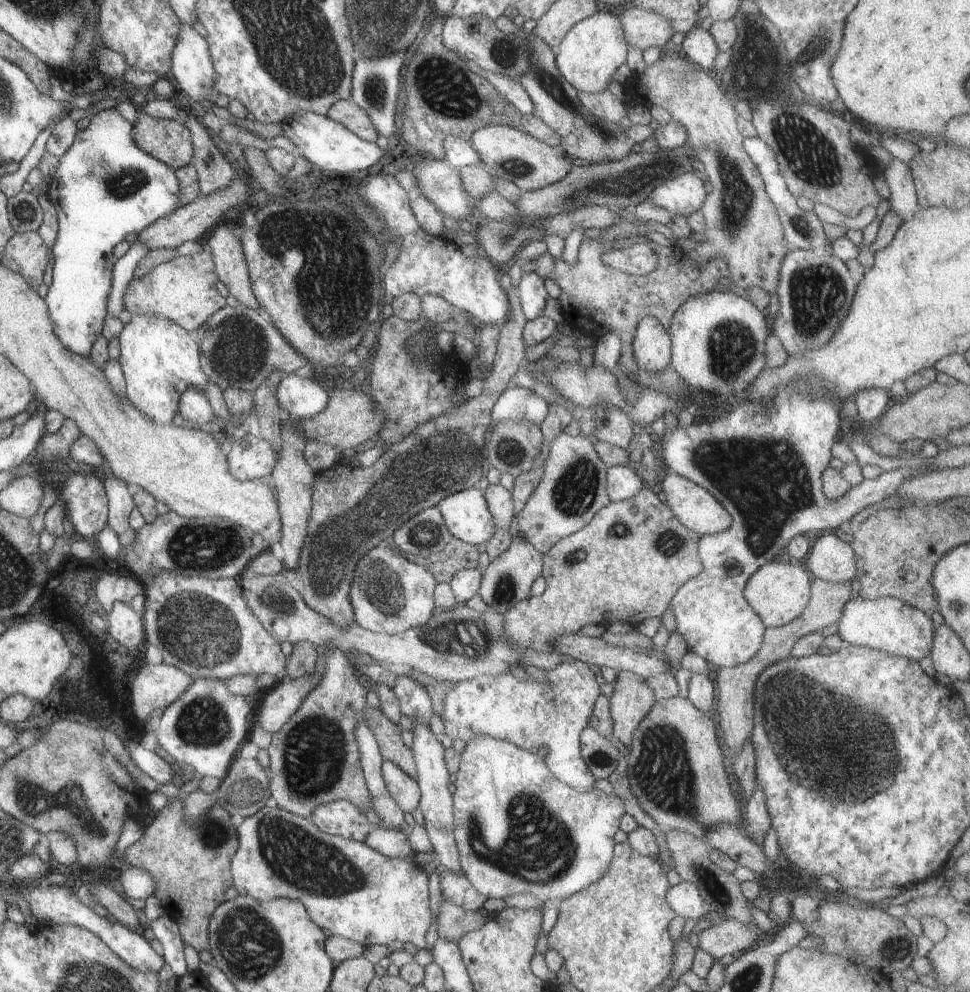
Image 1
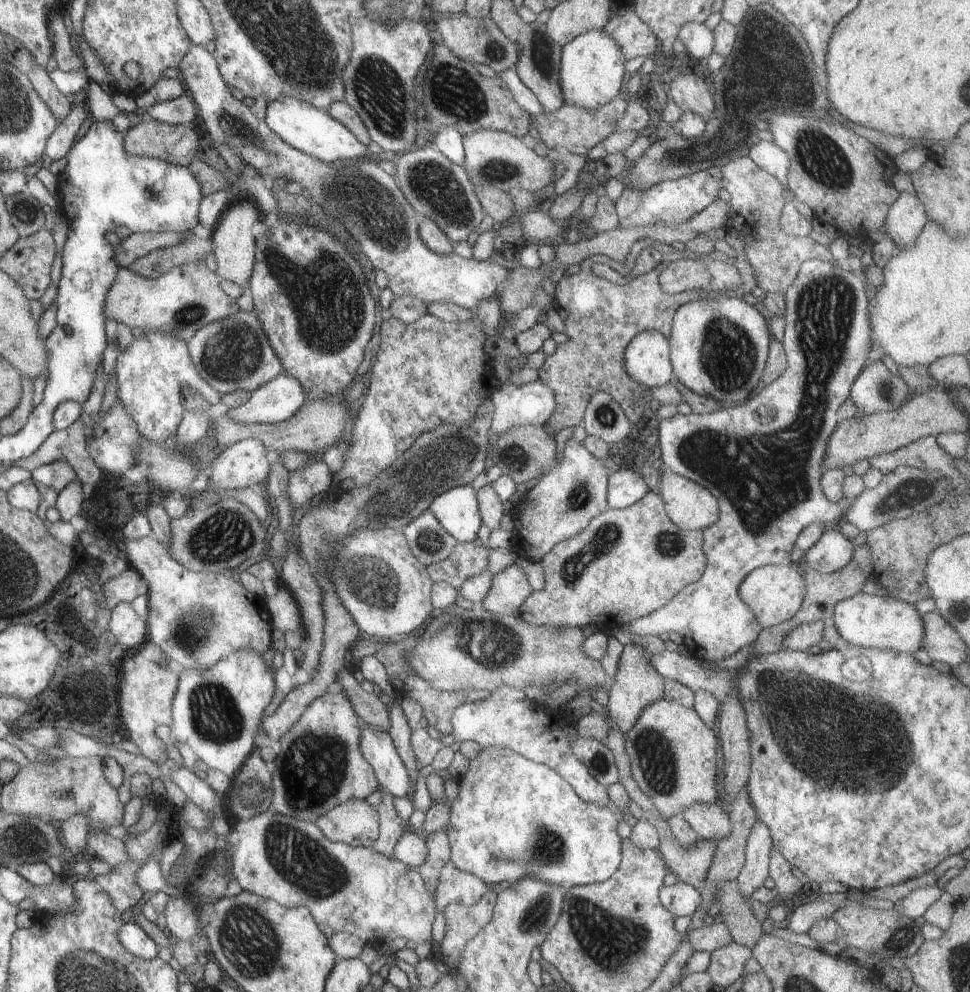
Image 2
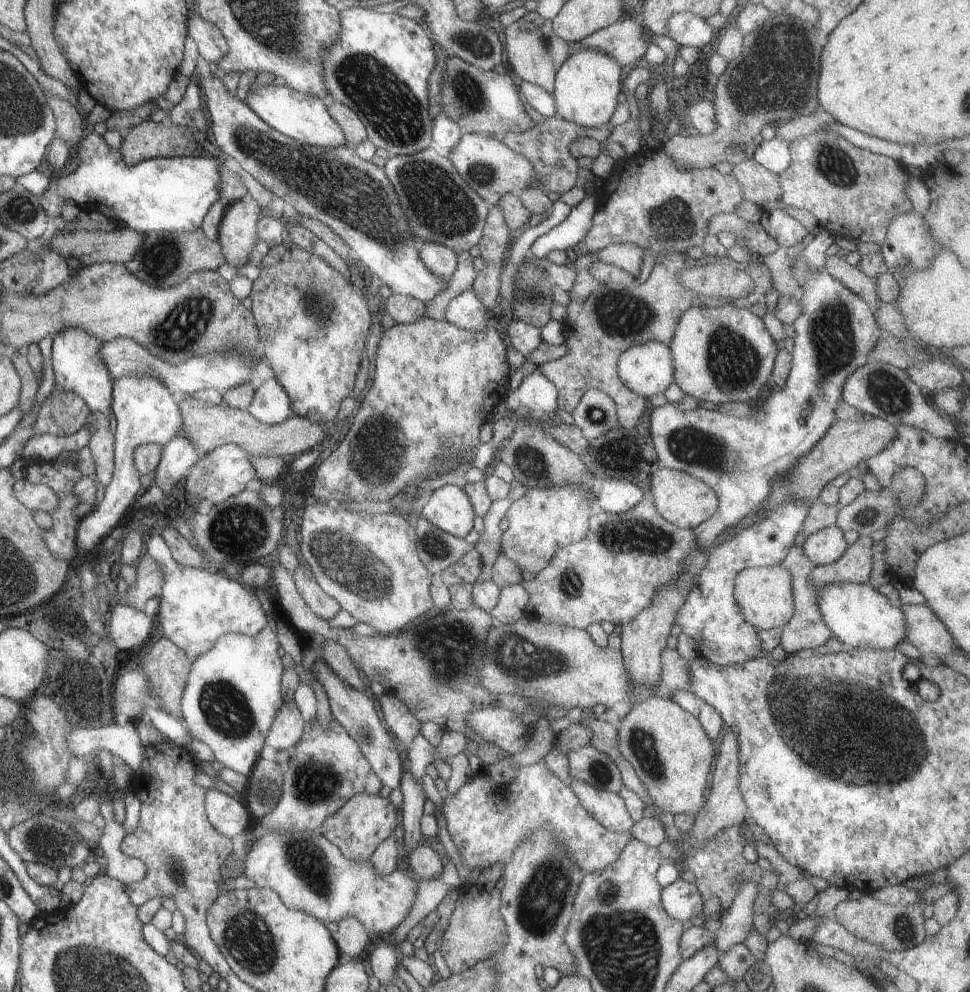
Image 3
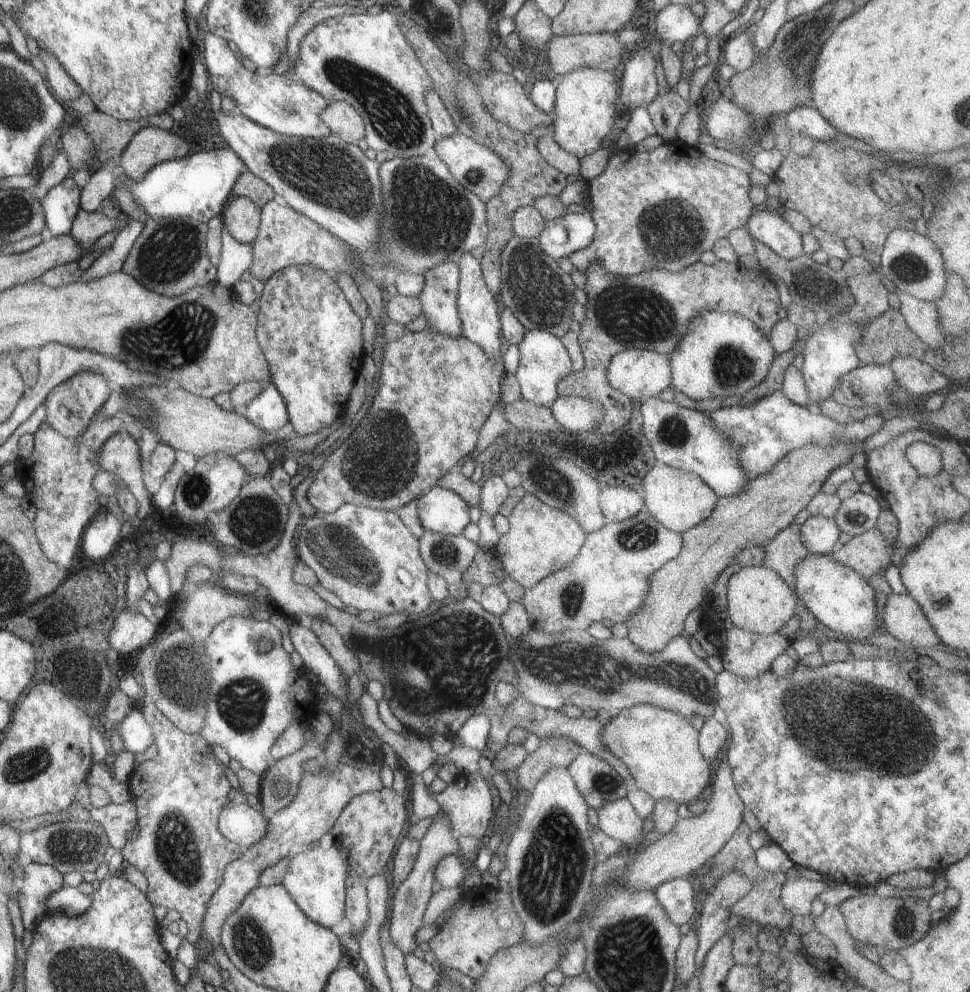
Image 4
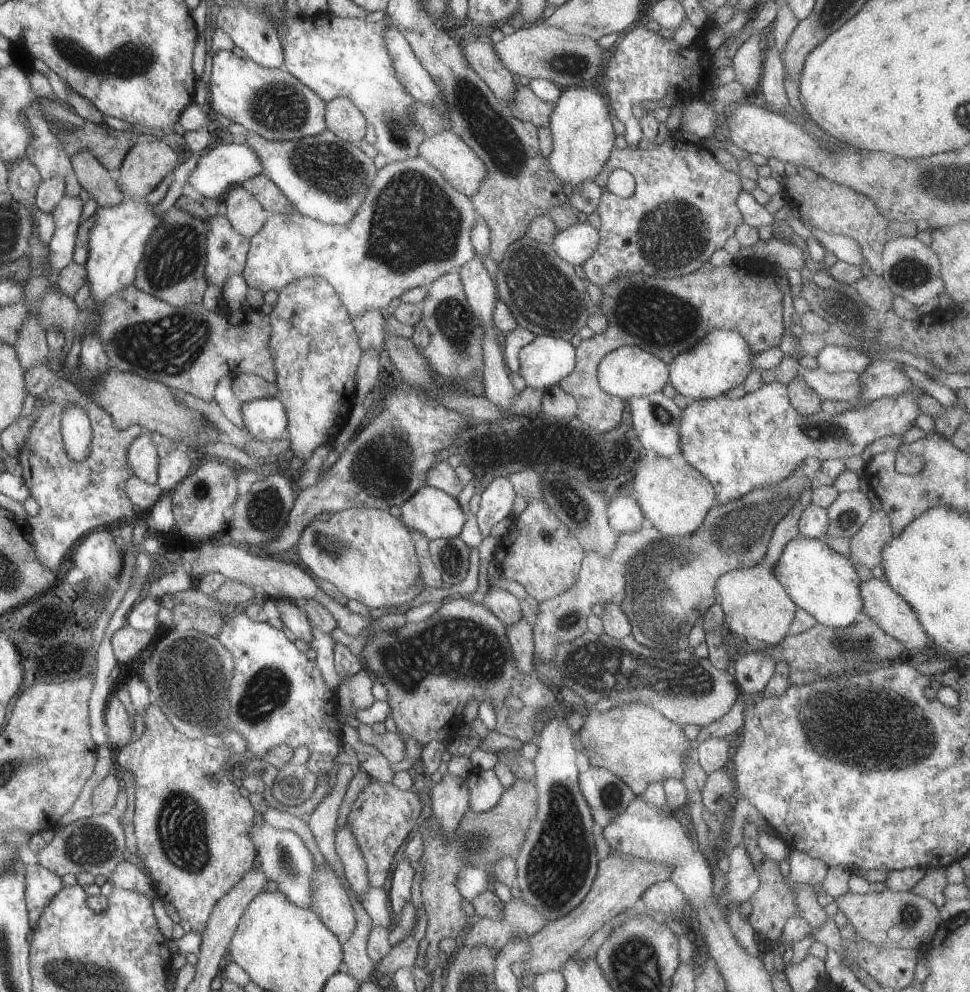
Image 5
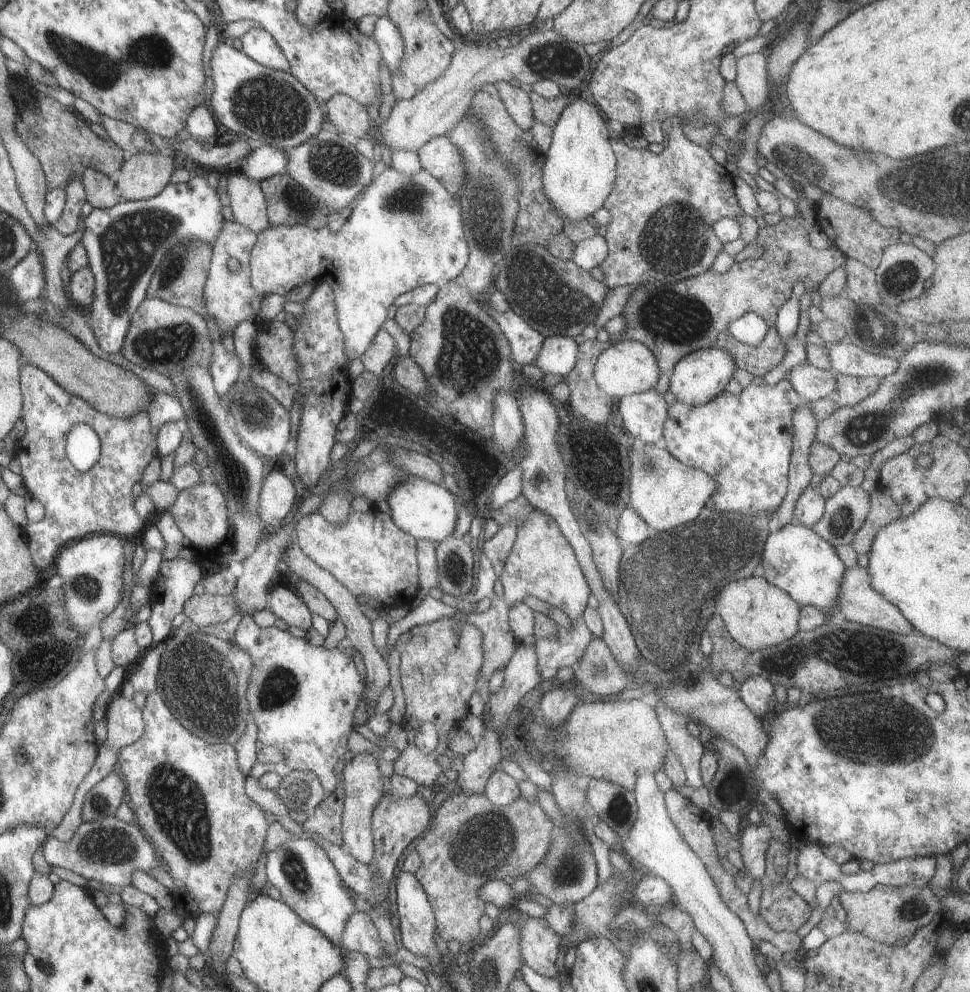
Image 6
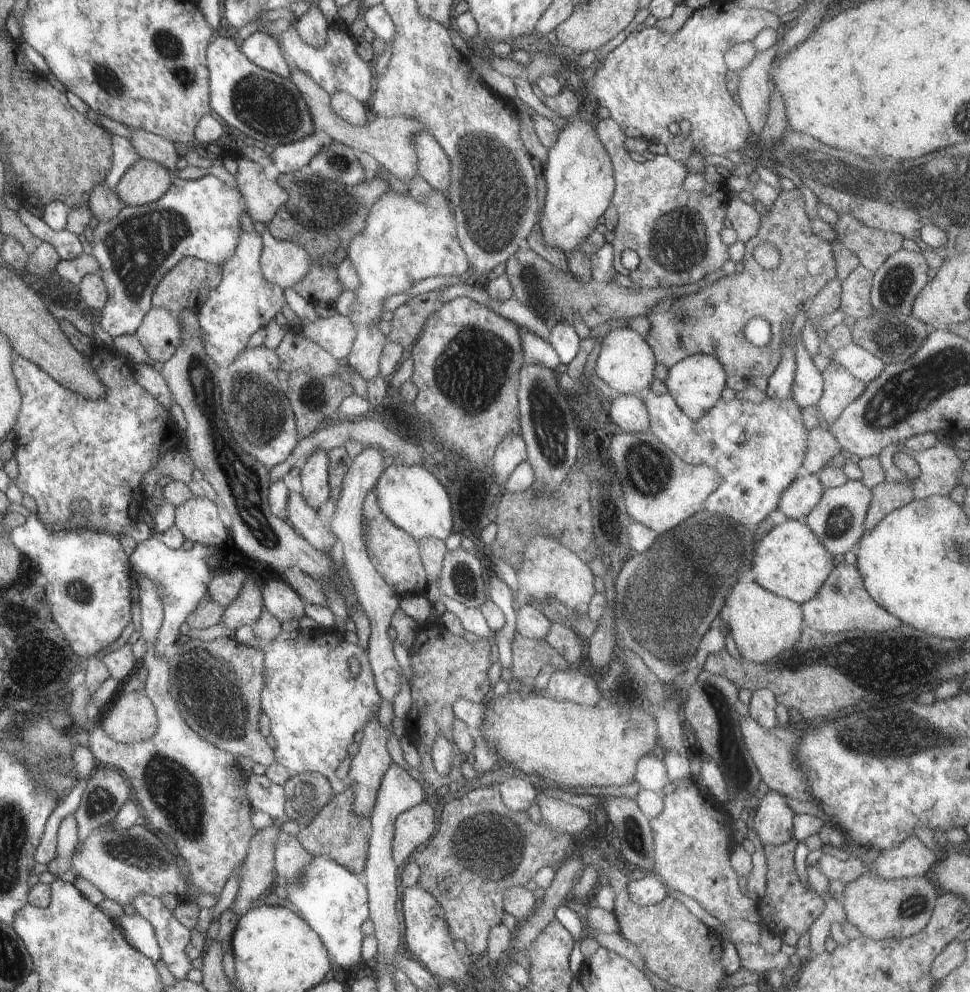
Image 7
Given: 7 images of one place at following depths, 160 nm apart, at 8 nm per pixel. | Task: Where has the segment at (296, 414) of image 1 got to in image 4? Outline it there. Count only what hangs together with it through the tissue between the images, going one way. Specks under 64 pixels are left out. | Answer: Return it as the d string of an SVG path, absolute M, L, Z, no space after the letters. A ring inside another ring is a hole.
M271 382L265 384L265 389L248 404L244 416L257 427L270 432L281 432L281 428L289 421L285 400Z

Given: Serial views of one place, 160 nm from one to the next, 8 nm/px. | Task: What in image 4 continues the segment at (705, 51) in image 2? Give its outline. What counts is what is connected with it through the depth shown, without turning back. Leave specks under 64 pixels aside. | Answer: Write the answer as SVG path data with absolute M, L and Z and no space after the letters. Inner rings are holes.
M668 5L649 18L651 30L670 44L685 42L702 33L700 18L690 11L688 5Z

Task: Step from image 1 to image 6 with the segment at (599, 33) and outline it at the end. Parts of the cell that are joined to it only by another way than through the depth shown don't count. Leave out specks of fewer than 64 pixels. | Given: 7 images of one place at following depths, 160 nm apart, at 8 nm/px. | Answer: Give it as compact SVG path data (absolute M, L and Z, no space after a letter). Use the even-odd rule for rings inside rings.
M571 96L570 104L562 110L558 122L553 127L552 145L546 153L547 160L543 167L544 193L550 206L554 208L554 212L570 222L587 220L596 210L604 207L606 198L614 190L617 159L611 148L609 125L606 123L607 119L601 114L598 106L594 106L582 98Z

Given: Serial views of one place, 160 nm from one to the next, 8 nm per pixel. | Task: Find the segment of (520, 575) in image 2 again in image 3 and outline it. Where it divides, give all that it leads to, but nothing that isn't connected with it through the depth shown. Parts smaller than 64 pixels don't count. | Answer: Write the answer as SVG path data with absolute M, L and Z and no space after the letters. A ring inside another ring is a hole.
M520 582L516 585L501 588L498 604L489 612L494 622L509 625L524 617L529 596L523 586L524 583Z

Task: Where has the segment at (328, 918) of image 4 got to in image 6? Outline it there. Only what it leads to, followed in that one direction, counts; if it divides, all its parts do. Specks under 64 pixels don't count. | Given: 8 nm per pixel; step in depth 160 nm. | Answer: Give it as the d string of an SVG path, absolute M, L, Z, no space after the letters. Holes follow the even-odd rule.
M362 911L350 914L339 943L344 952L355 951L370 957L387 957L382 944L380 944L380 936L378 936L374 922L370 920L368 914Z

